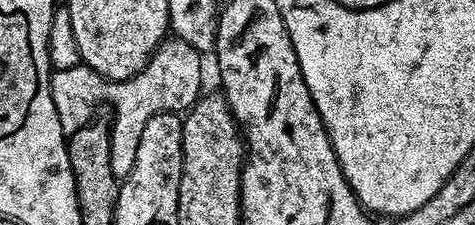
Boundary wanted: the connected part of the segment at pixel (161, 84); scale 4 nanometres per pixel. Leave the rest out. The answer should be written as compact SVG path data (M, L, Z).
M170 41L160 43L150 59L147 68L133 77L120 83L101 77L93 69L82 65L73 69L52 70L51 96L53 105L57 105L57 121L61 121L64 135L70 137L85 124L92 122L95 110L102 103L108 103L115 116L109 119L111 132L111 168L116 179L122 181L133 169L133 161L137 161L137 145L141 145L141 132L145 129L149 117L157 117L157 113L173 111L186 112L200 98L203 87L203 59L199 53L192 54L191 67L187 63L175 63L171 71L163 72L162 63L167 55L173 54L175 47Z

